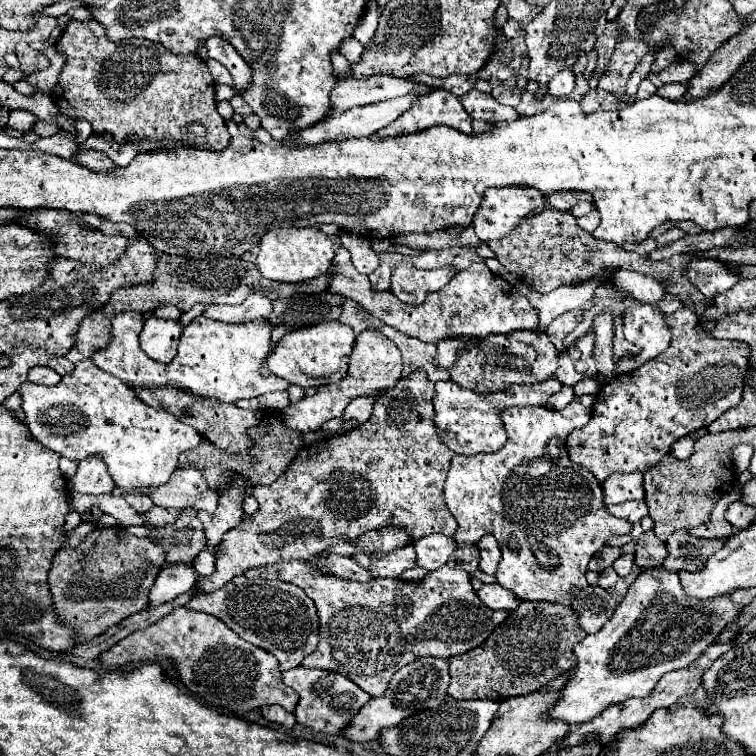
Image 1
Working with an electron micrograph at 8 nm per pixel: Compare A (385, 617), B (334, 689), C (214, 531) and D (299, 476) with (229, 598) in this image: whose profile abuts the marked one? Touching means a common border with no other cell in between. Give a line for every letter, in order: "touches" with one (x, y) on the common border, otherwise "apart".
A: touches (307, 596)
B: touches (291, 668)
C: apart
D: touches (221, 587)

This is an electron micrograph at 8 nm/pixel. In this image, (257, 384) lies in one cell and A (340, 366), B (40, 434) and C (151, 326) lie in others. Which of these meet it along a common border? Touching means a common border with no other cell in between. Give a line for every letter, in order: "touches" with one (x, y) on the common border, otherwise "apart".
A: touches (280, 377)
B: touches (110, 373)
C: touches (150, 356)

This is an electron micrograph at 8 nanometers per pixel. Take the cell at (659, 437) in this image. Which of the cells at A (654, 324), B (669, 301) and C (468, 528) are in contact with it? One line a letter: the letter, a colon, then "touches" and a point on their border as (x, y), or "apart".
A: touches (671, 335)
B: touches (674, 310)
C: touches (569, 457)

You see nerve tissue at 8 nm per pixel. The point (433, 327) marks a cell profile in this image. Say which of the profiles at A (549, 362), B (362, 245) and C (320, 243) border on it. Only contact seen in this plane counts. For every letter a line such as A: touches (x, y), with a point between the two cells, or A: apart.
A: touches (508, 332)
B: touches (351, 261)
C: touches (332, 261)

